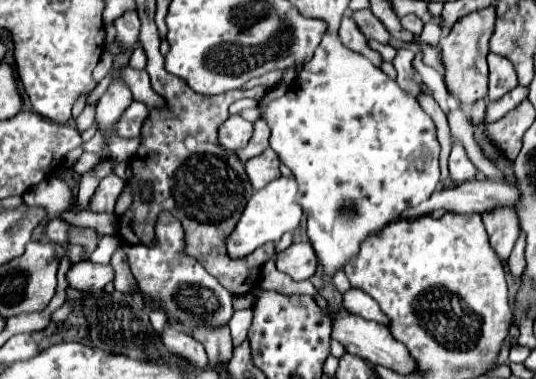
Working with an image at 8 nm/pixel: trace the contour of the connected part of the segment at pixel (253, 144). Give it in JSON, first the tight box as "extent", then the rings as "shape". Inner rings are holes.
{"extent":[235,124,269,162],"shape":[[[257,124],[251,140],[247,142],[247,146],[235,150],[235,154],[239,156],[241,162],[245,162],[245,160],[261,154],[265,148],[269,148],[269,128],[265,124],[261,124],[261,128],[259,128],[259,124]]]}

